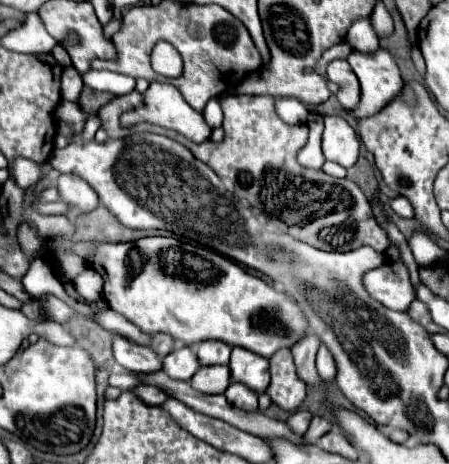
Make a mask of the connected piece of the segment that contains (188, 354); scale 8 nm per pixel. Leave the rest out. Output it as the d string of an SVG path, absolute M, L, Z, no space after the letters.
M179 347L165 357L165 373L171 379L189 381L199 367L201 367L201 363L195 357L193 347Z

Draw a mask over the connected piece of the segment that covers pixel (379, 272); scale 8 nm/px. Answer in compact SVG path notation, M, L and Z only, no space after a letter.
M387 261L383 267L369 271L365 275L365 285L371 297L379 299L387 309L393 311L407 311L415 299L415 289L403 263Z

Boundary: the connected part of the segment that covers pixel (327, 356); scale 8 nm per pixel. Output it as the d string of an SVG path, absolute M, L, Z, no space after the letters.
M321 343L319 353L317 353L317 371L319 371L319 375L321 375L325 381L335 381L337 365L335 365L335 359L333 359L331 351L329 351L323 343Z

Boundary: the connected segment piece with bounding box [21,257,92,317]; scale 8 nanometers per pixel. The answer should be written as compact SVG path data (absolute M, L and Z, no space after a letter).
M41 257L33 259L31 261L31 269L25 273L25 277L21 279L25 291L33 297L33 299L39 299L43 293L49 293L49 295L55 295L59 299L63 299L67 305L76 310L78 313L87 317L92 317L90 309L81 303L77 303L74 299L71 299L63 289L61 281L53 275L53 269L49 267L49 263L45 263Z

